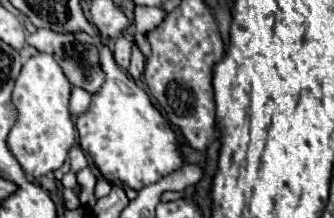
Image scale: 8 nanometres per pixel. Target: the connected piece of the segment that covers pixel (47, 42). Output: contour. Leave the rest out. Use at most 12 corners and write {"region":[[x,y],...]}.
{"region":[[43,28],[28,36],[54,56],[70,84],[86,92],[102,86],[98,48],[88,34]]}

